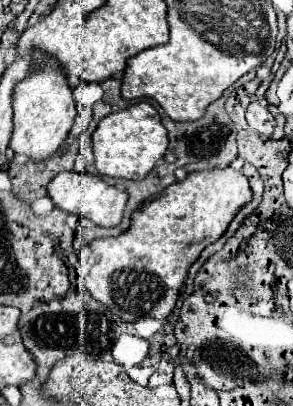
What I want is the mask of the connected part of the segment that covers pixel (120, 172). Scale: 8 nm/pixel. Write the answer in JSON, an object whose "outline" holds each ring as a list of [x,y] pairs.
{"outline":[[[148,101],[106,115],[98,123],[92,141],[94,141],[94,159],[98,173],[114,179],[134,179],[134,181],[144,179],[168,149],[166,129],[160,121],[158,111]]]}

